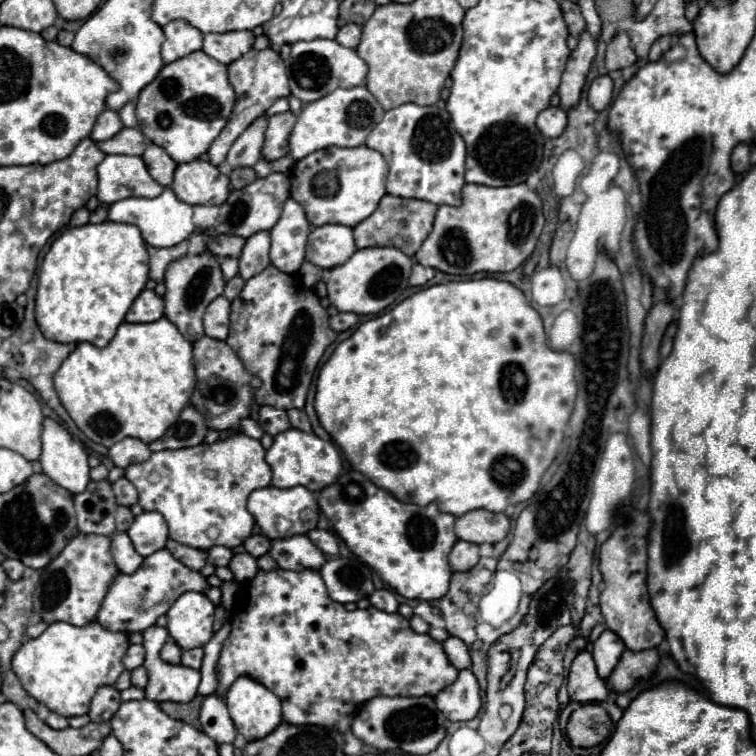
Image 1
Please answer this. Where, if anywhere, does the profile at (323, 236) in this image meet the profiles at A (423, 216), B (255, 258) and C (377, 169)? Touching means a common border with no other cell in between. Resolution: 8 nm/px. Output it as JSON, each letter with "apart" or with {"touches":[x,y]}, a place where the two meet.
{"A":{"touches":[354,240]},"B":"apart","C":{"touches":[334,223]}}

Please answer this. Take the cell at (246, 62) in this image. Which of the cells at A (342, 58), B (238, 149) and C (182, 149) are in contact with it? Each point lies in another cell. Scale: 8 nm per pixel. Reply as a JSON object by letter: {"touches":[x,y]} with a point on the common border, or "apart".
{"A":{"touches":[287,78]},"B":{"touches":[240,135]},"C":{"touches":[231,111]}}

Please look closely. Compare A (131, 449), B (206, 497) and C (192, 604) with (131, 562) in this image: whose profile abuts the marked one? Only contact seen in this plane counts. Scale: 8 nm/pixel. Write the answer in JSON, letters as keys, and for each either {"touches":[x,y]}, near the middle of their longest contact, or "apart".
{"A":"apart","B":"apart","C":"apart"}

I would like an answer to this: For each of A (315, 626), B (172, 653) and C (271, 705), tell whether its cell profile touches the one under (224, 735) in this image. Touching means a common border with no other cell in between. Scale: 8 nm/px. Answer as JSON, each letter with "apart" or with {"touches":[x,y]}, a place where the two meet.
{"A":{"touches":[219,696]},"B":"apart","C":{"touches":[230,718]}}

